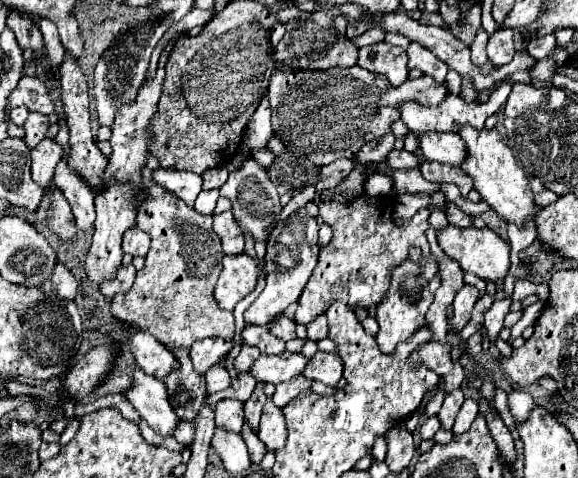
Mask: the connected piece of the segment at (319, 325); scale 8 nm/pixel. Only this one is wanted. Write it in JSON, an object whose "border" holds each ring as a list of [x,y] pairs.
{"border":[[[318,315],[312,323],[308,323],[308,339],[318,341],[328,337],[328,323],[326,323],[326,315]]]}

